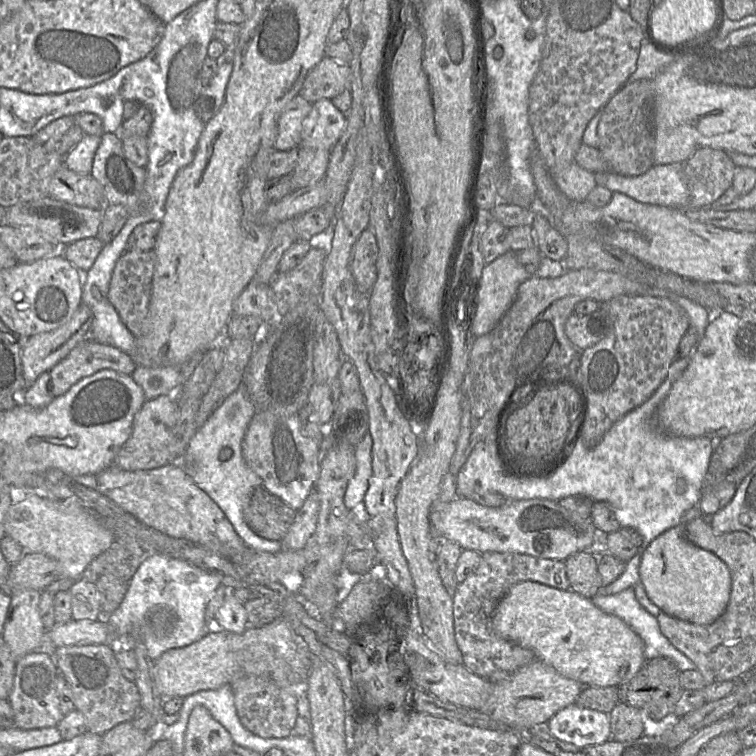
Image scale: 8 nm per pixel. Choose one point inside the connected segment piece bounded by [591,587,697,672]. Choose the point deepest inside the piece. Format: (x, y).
(624, 605)

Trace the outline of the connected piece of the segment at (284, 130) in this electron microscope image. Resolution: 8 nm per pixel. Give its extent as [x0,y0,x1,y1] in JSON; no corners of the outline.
[275,94,312,150]

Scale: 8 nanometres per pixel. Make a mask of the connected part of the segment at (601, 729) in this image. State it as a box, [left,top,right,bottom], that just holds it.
[547,703,611,746]

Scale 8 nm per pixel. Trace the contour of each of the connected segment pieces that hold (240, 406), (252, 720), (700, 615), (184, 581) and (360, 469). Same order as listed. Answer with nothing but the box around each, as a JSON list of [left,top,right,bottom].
[[185,381,283,553],[231,675,299,738],[639,524,732,624],[105,553,224,660],[344,432,372,510]]

